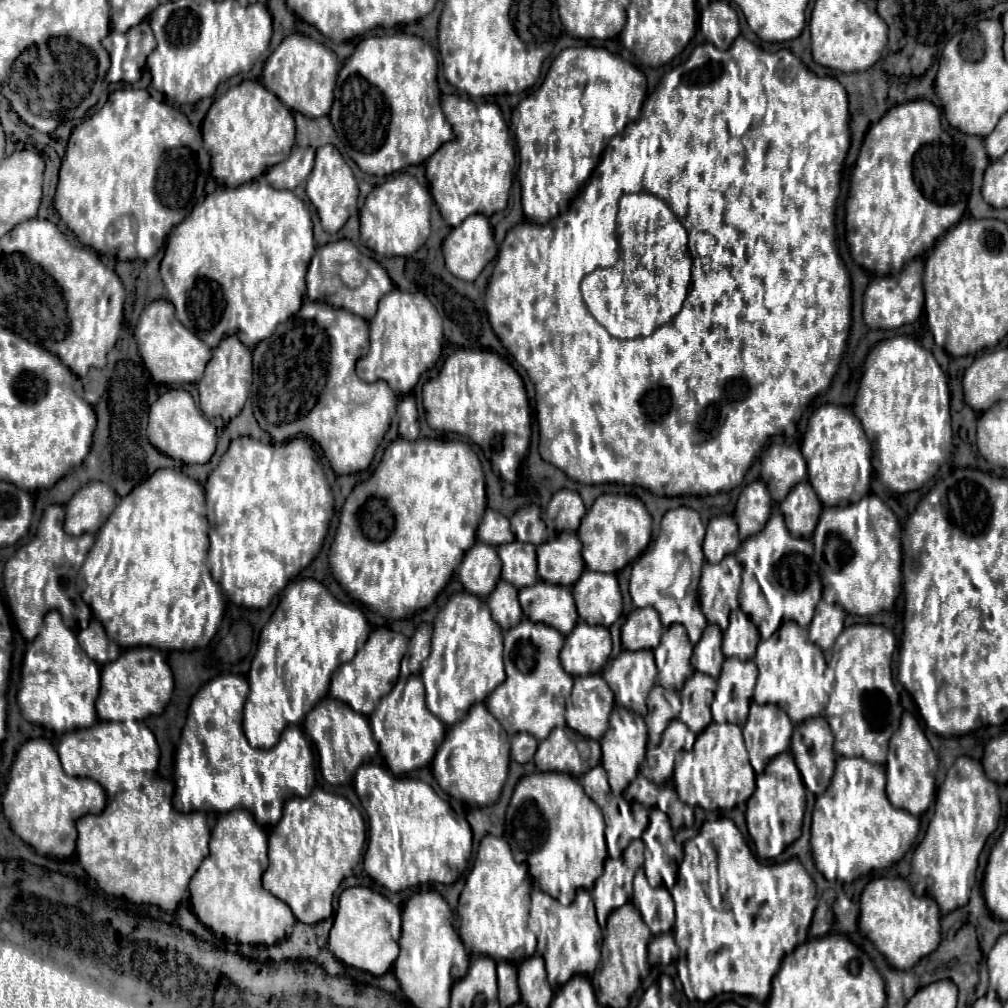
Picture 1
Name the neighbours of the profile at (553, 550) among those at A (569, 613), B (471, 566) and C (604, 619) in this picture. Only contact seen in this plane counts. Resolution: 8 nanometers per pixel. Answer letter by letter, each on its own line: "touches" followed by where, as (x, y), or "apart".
A: touches (555, 583)
B: apart
C: touches (578, 578)

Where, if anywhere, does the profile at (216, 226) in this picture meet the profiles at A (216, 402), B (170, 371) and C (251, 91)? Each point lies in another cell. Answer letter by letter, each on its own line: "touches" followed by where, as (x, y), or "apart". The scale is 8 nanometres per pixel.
A: touches (236, 337)
B: touches (185, 325)
C: touches (239, 185)

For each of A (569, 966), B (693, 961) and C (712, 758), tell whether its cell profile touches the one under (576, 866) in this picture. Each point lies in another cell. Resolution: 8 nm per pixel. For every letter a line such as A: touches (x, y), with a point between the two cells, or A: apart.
A: touches (573, 899)
B: apart
C: apart

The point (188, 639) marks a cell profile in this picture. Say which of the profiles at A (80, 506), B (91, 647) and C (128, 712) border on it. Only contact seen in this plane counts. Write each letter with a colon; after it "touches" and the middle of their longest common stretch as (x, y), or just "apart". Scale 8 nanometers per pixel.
A: touches (107, 517)
B: touches (106, 633)
C: touches (142, 646)

